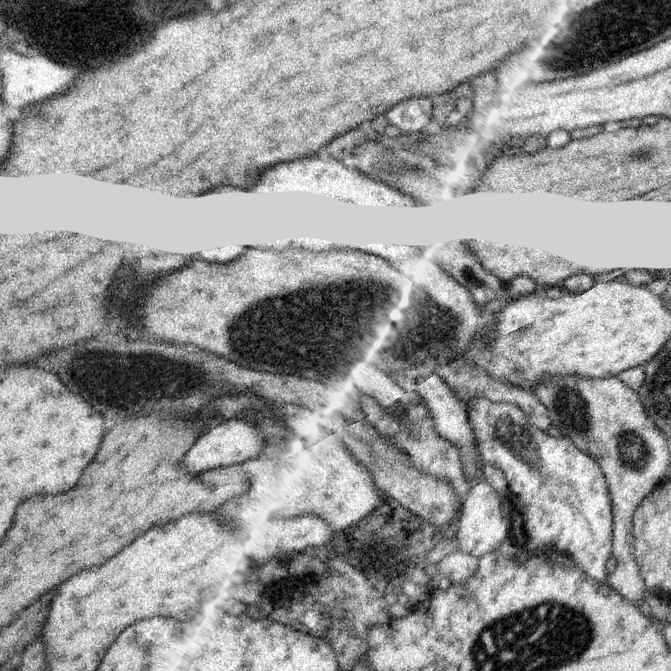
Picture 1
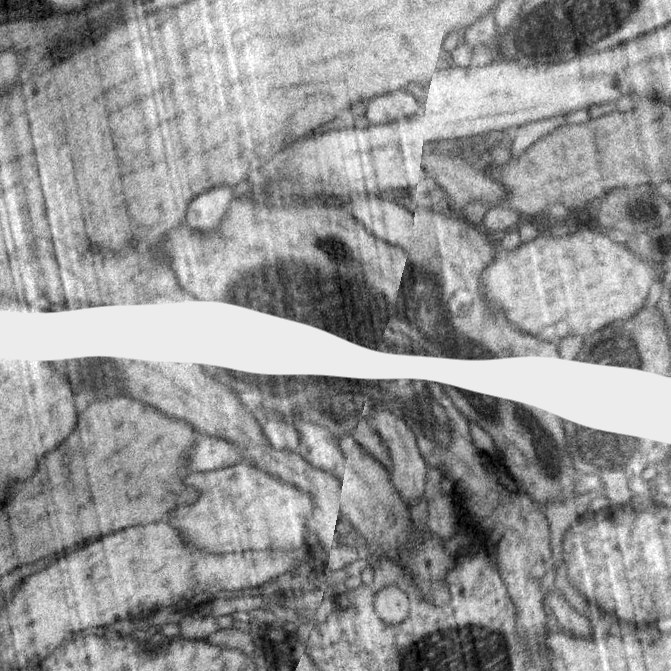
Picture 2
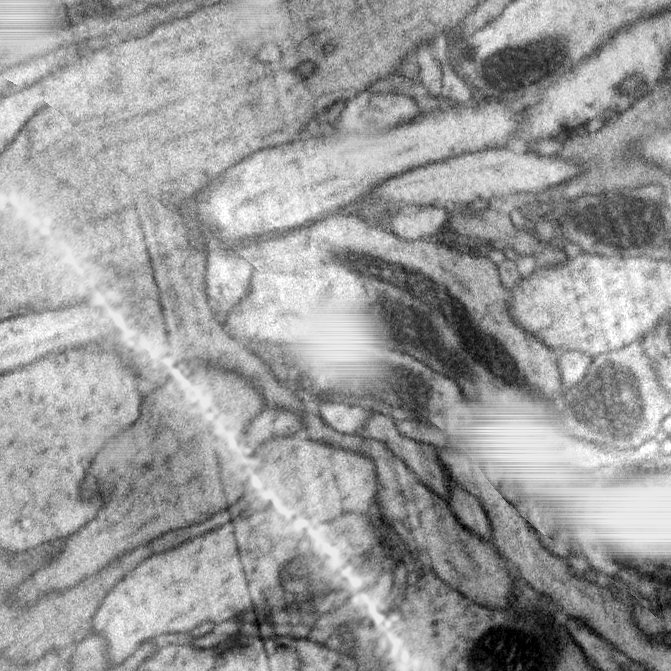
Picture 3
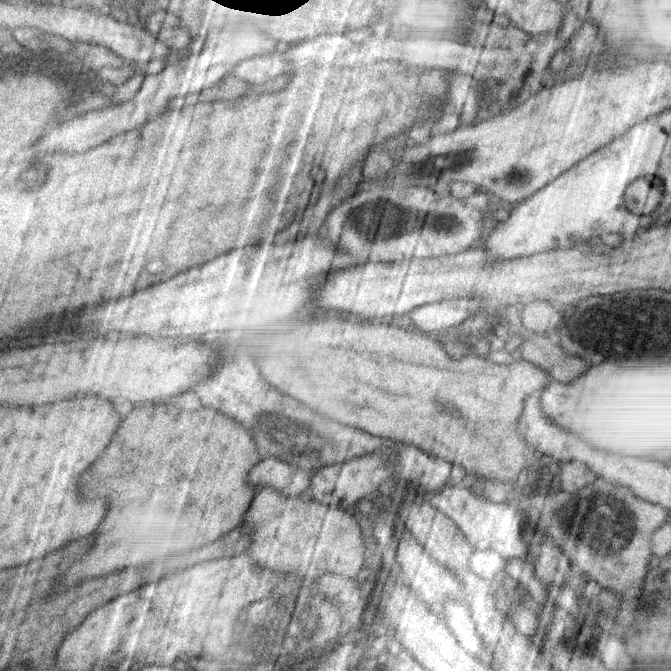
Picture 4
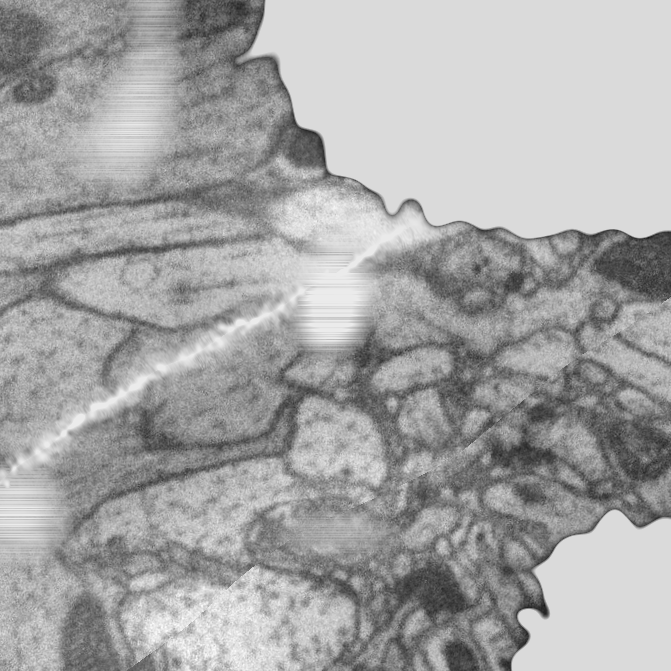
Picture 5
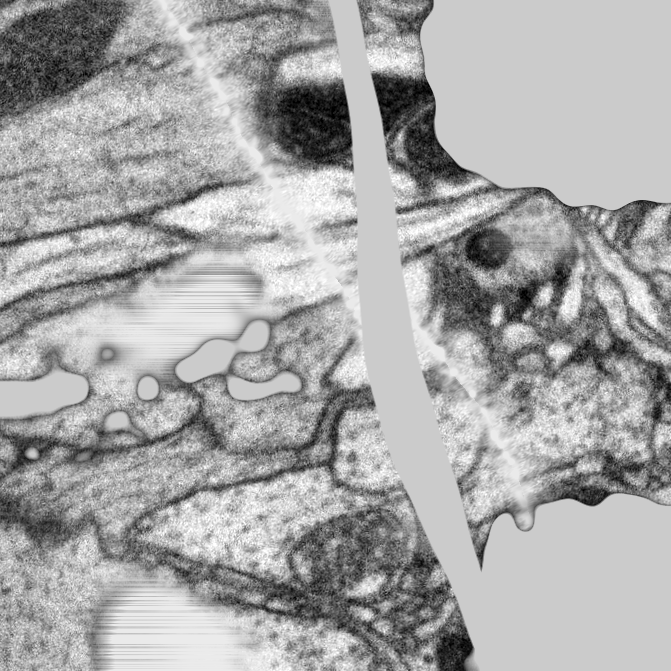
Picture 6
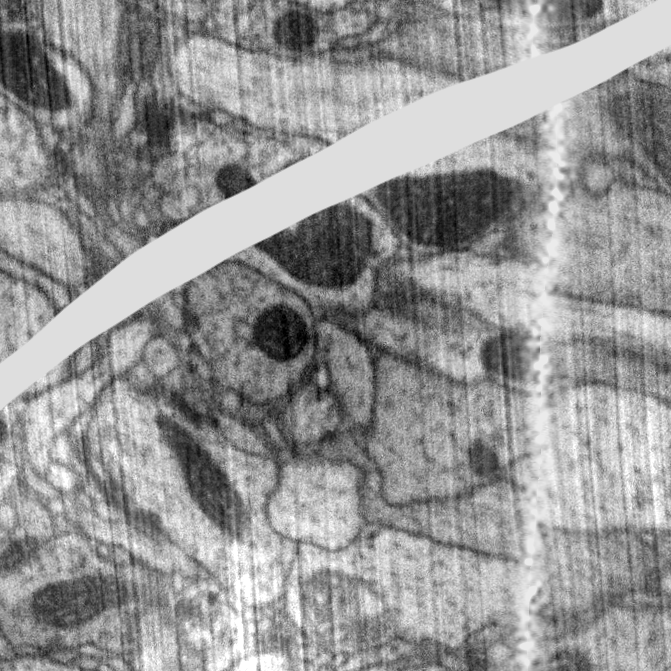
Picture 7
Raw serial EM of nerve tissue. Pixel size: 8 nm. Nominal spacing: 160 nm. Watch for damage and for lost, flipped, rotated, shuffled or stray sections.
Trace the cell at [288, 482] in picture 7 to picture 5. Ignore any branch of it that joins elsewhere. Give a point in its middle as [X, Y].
[328, 440]

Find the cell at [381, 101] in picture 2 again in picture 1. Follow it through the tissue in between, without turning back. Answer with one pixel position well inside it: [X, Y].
[413, 116]

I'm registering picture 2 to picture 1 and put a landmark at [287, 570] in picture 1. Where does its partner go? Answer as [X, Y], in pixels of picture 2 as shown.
[201, 604]

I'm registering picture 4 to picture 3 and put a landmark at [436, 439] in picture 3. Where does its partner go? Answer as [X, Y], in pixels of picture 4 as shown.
[409, 518]

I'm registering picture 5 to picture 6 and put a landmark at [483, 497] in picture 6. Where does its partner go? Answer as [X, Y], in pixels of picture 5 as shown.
[434, 476]

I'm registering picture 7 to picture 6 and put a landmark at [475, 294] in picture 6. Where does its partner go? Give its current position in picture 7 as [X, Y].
[288, 381]

